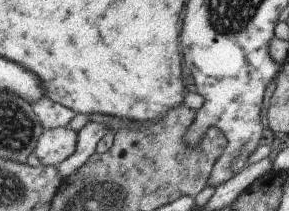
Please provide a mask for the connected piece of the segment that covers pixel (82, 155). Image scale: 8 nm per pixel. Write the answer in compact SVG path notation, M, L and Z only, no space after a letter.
M90 121L86 127L83 127L79 131L78 149L72 157L69 157L64 163L61 163L60 175L66 178L74 175L76 171L80 171L82 166L86 165L86 162L90 161L90 157L96 153L98 141L100 141L108 131L113 130L104 123L92 121Z

